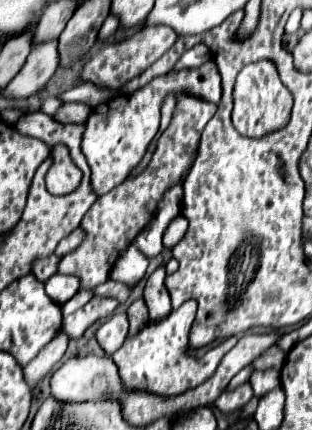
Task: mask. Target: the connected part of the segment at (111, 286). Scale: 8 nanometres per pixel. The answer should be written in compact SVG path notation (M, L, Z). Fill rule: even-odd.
M108 279L104 285L100 285L100 287L96 289L96 295L114 297L114 299L118 299L120 303L124 303L124 301L130 297L130 293L132 293L132 289L130 289L128 285L116 283L116 281L112 281L112 279Z

